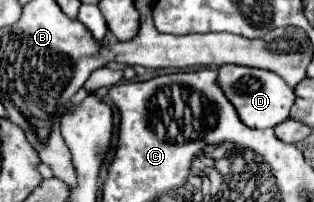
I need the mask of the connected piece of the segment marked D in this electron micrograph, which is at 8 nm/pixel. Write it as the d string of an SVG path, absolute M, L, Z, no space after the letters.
M238 65L220 67L220 87L224 89L232 105L236 105L240 119L252 129L268 129L280 125L290 117L290 109L296 101L294 89L288 87L276 73L254 67L238 67Z

